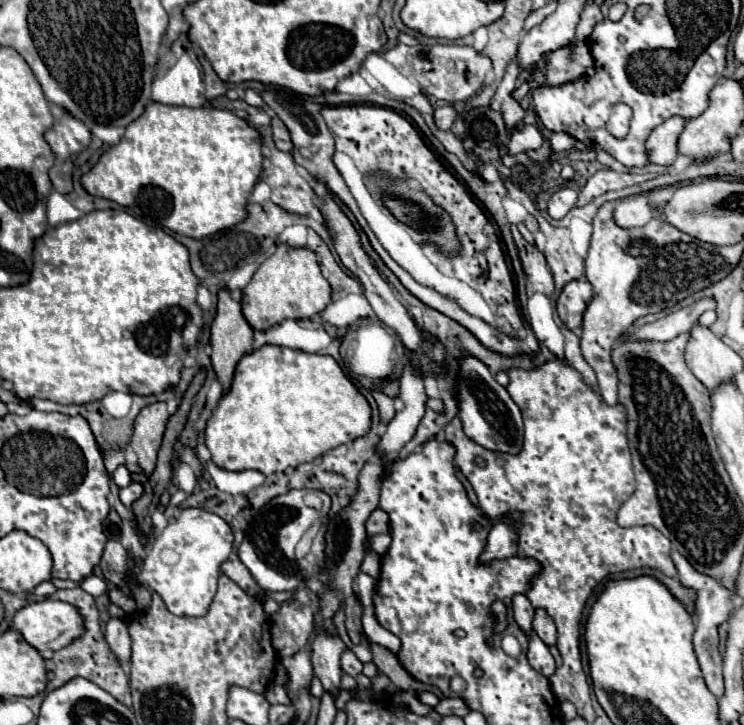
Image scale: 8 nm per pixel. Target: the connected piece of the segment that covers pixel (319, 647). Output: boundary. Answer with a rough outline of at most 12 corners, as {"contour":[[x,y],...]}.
{"contour":[[326,630],[310,642],[314,674],[324,690],[340,690],[346,644]]}

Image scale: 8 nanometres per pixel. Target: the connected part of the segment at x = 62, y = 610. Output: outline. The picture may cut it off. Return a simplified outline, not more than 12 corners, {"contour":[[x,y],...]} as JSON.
{"contour":[[42,600],[12,628],[36,650],[60,650],[84,630],[78,610]]}

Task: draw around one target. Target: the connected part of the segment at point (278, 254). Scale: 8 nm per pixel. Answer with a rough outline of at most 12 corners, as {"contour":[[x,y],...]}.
{"contour":[[278,244],[242,290],[256,330],[312,318],[330,286],[308,248]]}

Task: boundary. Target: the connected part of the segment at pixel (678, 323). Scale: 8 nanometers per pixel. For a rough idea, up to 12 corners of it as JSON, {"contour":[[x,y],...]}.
{"contour":[[714,298],[632,328],[632,338],[672,340],[690,332],[700,314],[716,308]]}

